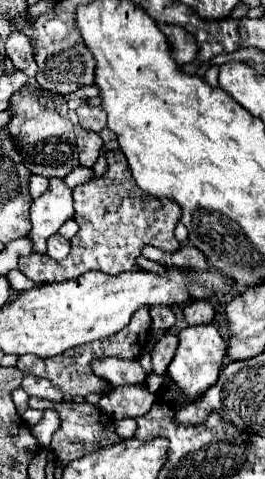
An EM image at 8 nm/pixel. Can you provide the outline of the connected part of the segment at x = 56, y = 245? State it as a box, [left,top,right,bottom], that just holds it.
[47,233,69,259]

